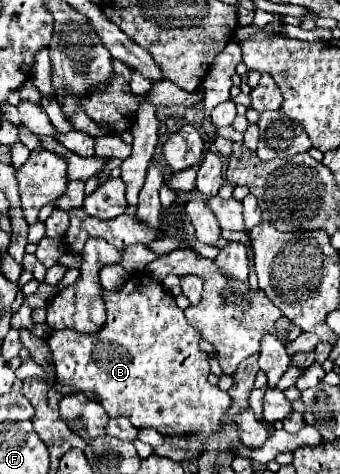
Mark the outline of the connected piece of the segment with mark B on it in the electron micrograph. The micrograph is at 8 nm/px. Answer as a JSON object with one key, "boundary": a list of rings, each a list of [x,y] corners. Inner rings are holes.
{"boundary":[[[138,274],[138,278],[130,278],[120,290],[104,290],[102,292],[102,298],[104,298],[104,304],[106,304],[106,322],[104,326],[96,332],[96,334],[76,334],[76,330],[52,330],[52,334],[48,336],[48,346],[50,346],[50,352],[52,352],[52,364],[56,368],[56,382],[62,384],[62,386],[70,386],[74,388],[76,392],[94,392],[98,398],[100,398],[100,404],[102,408],[106,410],[106,414],[110,418],[120,418],[120,416],[126,416],[136,428],[154,428],[158,430],[162,436],[198,436],[202,434],[202,440],[208,442],[214,434],[220,434],[224,432],[224,418],[228,416],[230,408],[232,408],[232,398],[228,392],[220,390],[218,386],[212,386],[206,378],[210,374],[210,366],[208,366],[208,354],[202,352],[198,348],[198,340],[200,340],[200,334],[196,328],[192,328],[186,320],[184,320],[184,312],[176,306],[176,300],[174,296],[170,296],[164,286],[156,280],[152,280],[150,276],[144,276],[144,274]]]}

